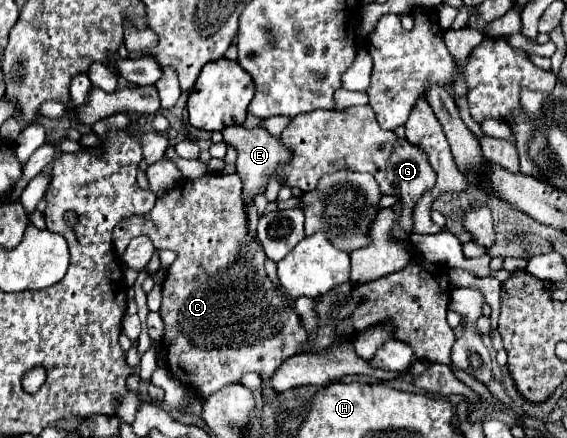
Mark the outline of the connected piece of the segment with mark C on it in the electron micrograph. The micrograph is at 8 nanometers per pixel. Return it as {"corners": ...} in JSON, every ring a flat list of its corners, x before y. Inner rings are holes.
{"corners":[[207,174,199,180,183,180,177,190,157,198,155,208,143,216,123,218,113,230,113,246,123,256,127,244,135,236,149,236,157,248,177,252,177,260,163,280,161,318,165,324,163,348,167,370,203,402,215,390,237,382,245,372,257,372,261,378,273,372,293,354,303,352,307,332,299,314,289,306,285,290,277,290,263,270,265,254,247,232,247,216,241,206,241,178,231,174]]}

